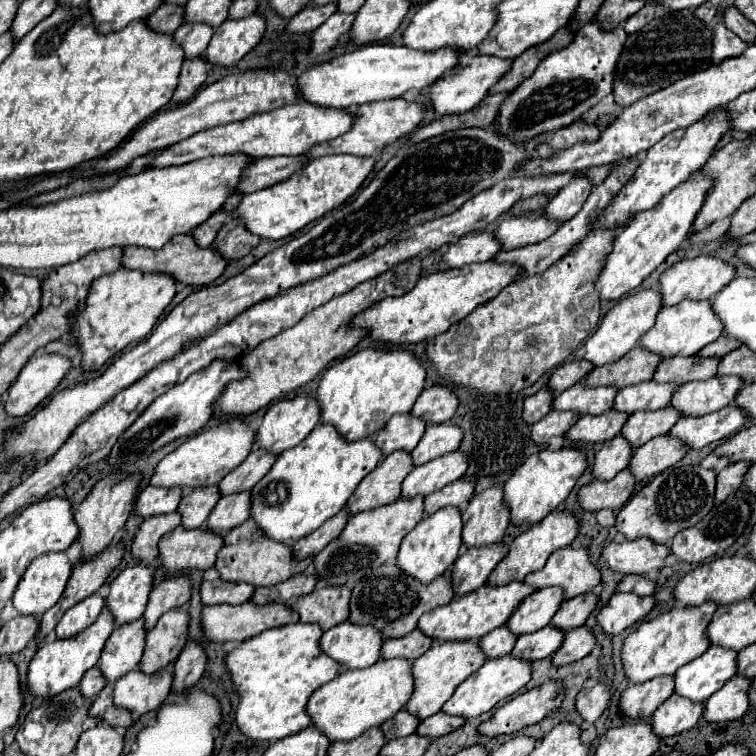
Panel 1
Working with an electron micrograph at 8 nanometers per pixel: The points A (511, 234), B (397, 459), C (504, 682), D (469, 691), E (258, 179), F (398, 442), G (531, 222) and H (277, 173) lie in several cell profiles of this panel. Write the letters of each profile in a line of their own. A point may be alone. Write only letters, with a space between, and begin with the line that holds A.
A G
B
C D
E H
F

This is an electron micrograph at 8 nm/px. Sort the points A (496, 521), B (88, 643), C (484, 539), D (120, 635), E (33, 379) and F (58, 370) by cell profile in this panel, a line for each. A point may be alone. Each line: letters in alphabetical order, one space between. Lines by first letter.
A C
B
D
E F

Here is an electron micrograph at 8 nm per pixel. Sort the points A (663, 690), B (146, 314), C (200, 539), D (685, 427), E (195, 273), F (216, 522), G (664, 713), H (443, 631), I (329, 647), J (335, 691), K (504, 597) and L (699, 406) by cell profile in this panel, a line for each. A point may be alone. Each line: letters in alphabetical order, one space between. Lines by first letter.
A
B
C
D
E
F
G
H K
I
J
L

